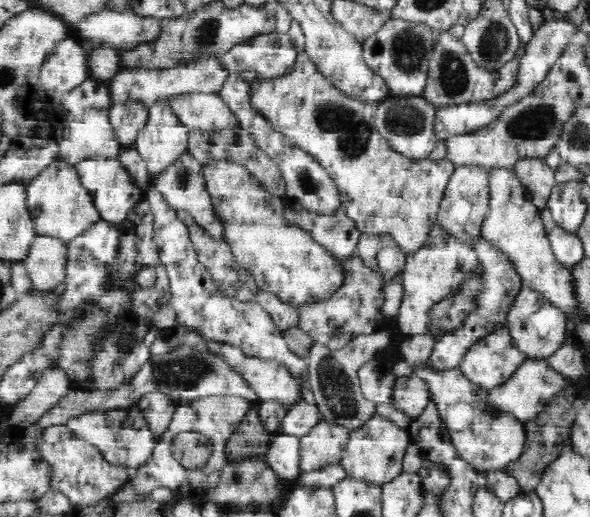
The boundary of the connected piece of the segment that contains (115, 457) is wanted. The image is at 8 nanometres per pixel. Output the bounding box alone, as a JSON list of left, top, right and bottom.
[67,405,156,473]

